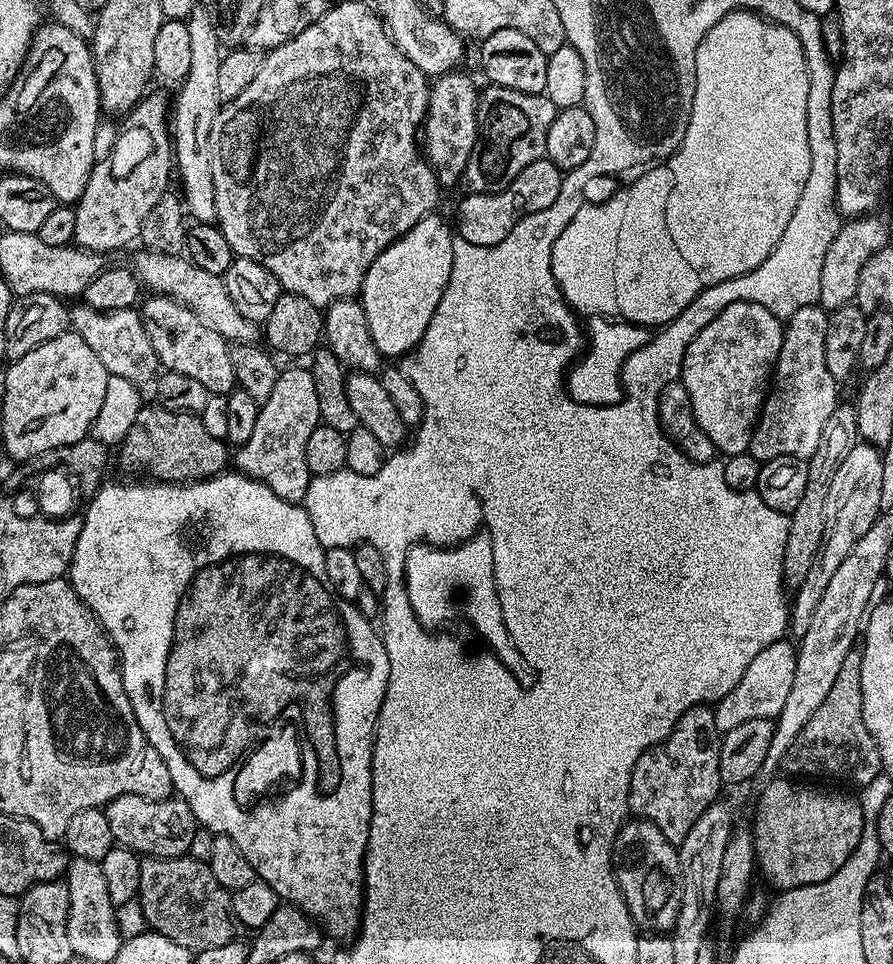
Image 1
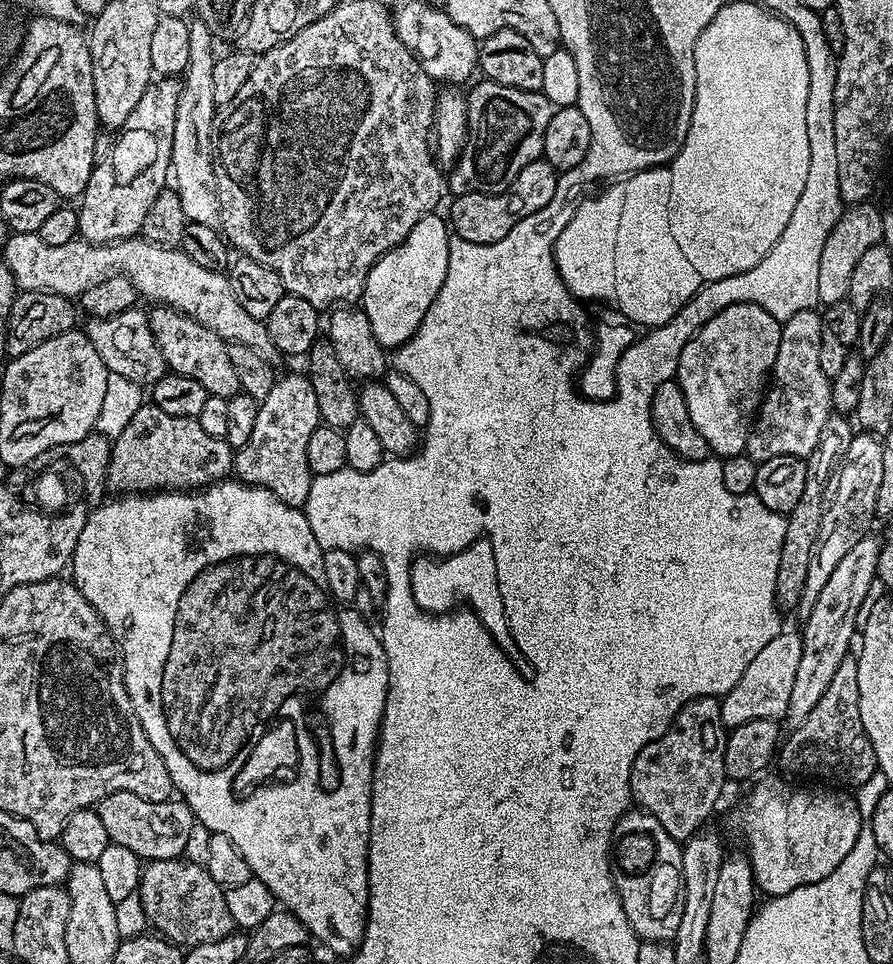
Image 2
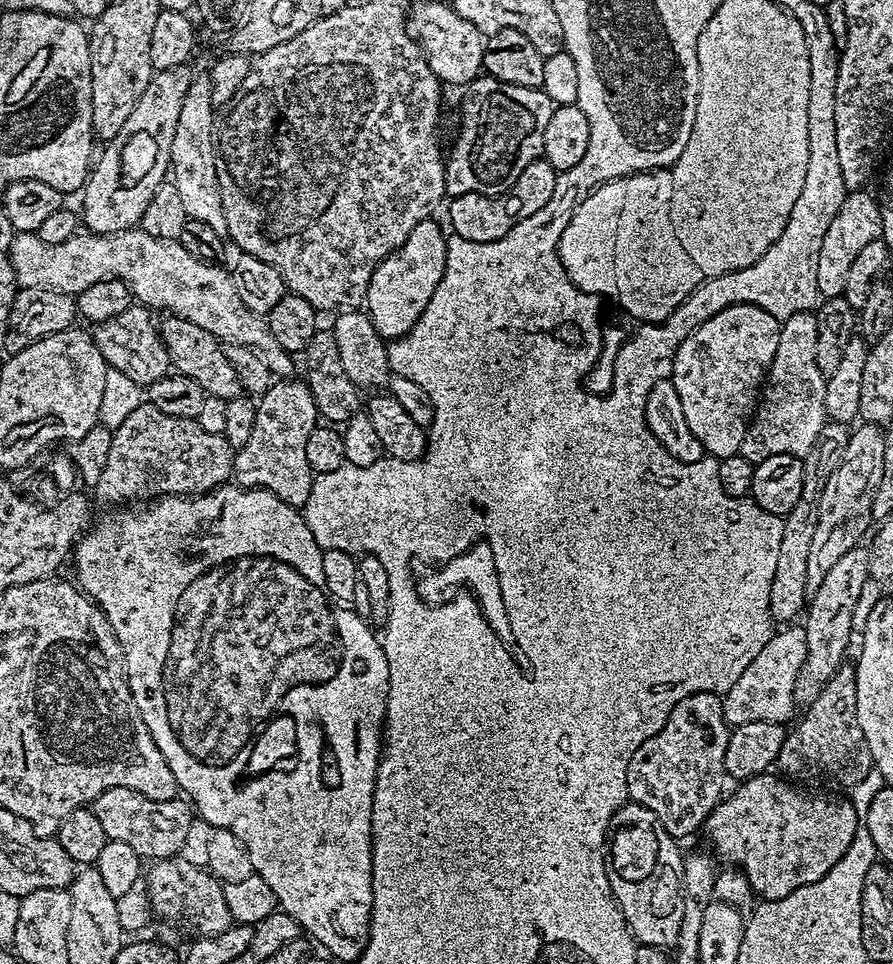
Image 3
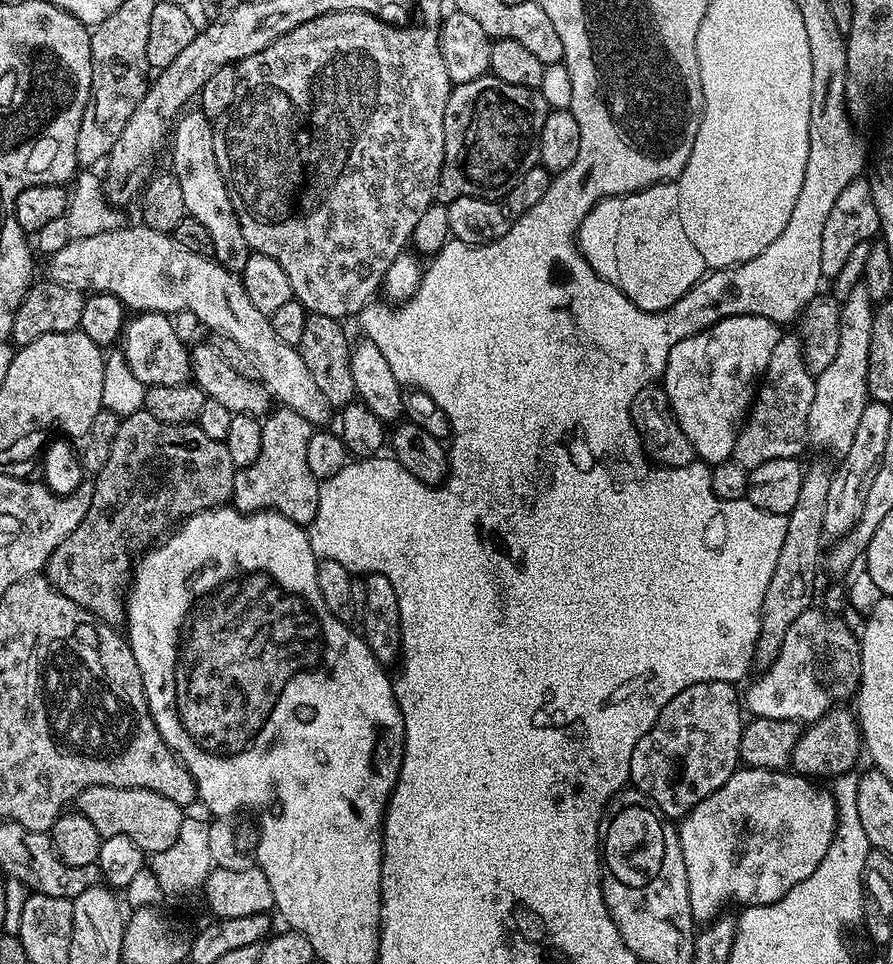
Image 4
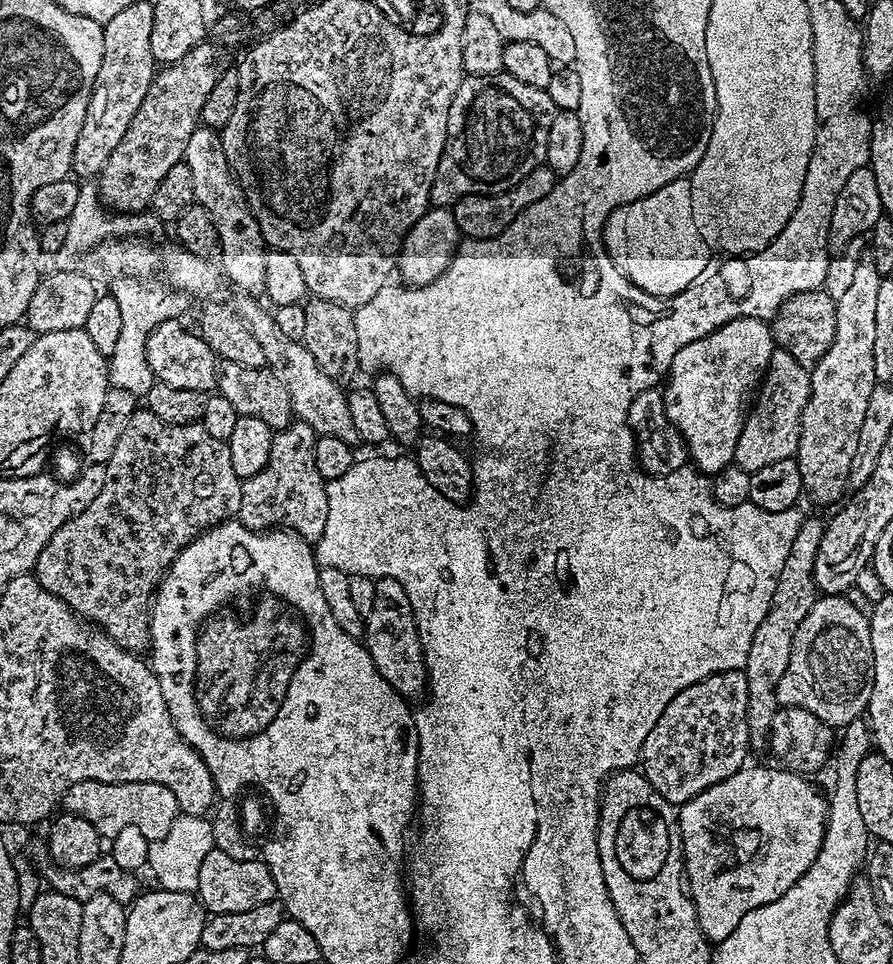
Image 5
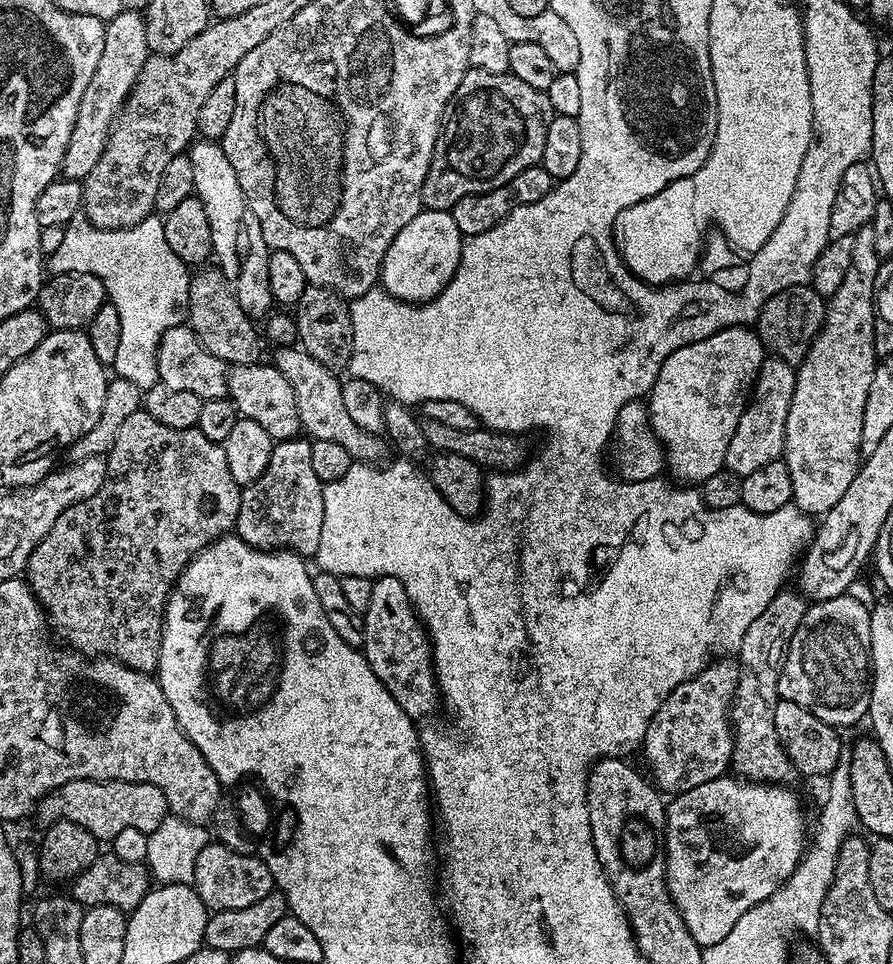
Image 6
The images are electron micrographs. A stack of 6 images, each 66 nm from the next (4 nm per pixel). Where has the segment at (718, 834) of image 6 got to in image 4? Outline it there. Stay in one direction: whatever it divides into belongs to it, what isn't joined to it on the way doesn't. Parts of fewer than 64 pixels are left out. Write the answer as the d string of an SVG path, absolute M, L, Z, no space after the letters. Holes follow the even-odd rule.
M741 767L729 780L724 780L718 786L714 786L702 798L695 800L690 806L686 806L684 811L679 813L680 836L678 832L678 842L684 851L684 861L688 867L688 881L692 887L692 900L696 904L696 924L700 927L700 934L716 930L719 927L731 925L735 927L738 919L746 910L757 908L758 906L770 906L790 890L802 878L806 878L818 866L822 854L828 845L828 833L830 831L830 796L820 789L821 781L810 775L801 775L799 772L783 772L777 768L757 768Z

